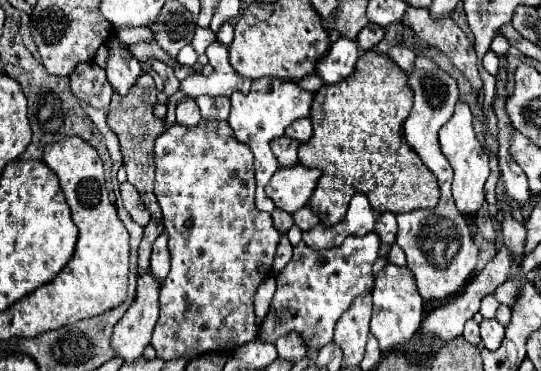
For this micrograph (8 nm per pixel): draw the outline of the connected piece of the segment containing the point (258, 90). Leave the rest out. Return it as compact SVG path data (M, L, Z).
M258 78L252 84L250 94L234 92L230 96L232 108L228 122L234 128L234 134L238 134L238 140L244 140L252 154L254 154L254 172L256 172L256 208L262 212L272 212L274 202L266 196L266 186L274 172L278 170L278 160L274 152L270 150L270 142L274 138L280 138L284 134L284 128L290 126L294 120L306 118L310 114L310 104L312 104L310 92L298 88L296 82L282 82L278 78Z

